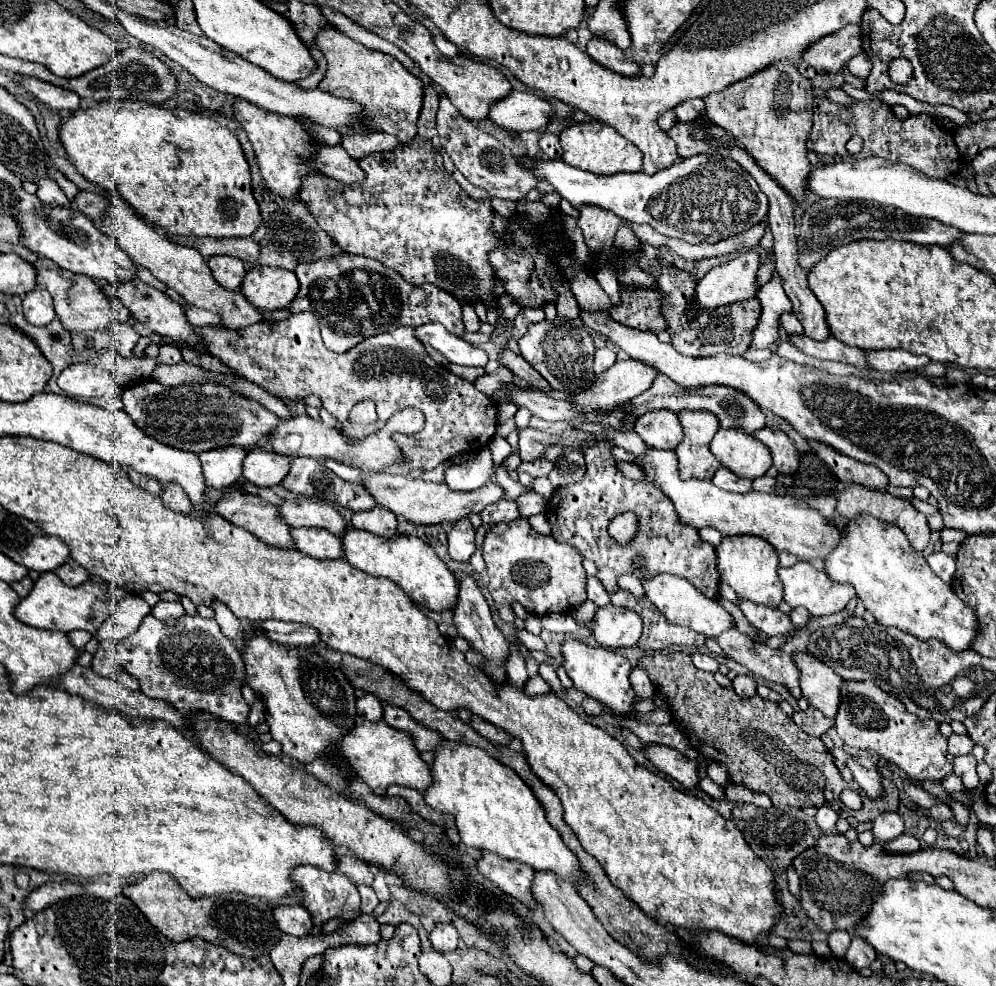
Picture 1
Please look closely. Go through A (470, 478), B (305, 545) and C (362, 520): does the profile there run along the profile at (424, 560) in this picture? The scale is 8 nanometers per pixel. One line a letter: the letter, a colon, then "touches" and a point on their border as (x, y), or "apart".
A: apart
B: touches (342, 547)
C: touches (373, 533)

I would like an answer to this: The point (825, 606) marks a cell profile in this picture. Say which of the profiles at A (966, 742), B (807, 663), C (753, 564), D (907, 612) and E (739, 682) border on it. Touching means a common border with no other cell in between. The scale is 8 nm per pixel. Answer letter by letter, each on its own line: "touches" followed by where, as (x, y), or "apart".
A: apart
B: apart
C: touches (781, 582)
D: touches (841, 582)
E: apart

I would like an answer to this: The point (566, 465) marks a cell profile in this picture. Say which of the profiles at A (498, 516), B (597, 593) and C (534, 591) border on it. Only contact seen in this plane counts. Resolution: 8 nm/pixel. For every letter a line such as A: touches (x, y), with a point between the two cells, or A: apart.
A: apart
B: apart
C: apart

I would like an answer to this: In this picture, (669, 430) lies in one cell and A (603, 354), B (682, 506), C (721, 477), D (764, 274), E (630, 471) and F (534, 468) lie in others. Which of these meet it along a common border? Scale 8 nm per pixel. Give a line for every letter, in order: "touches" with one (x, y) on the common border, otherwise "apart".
A: apart
B: touches (663, 449)
C: apart
D: apart
E: apart
F: apart

